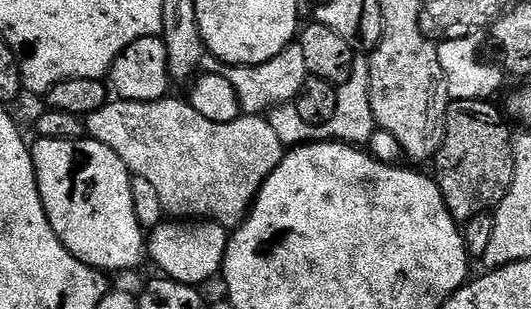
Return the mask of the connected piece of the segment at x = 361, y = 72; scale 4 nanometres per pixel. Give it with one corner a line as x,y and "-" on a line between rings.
363,54
356,55
350,78
337,88
337,106
331,120
321,126
311,126
301,118
294,103
279,104
267,113
269,124
276,131
277,136
284,146
296,146
305,143
316,143
320,140
333,140
336,143
354,144
356,146
366,145
377,125
373,118
372,104
369,102
369,70
370,59

